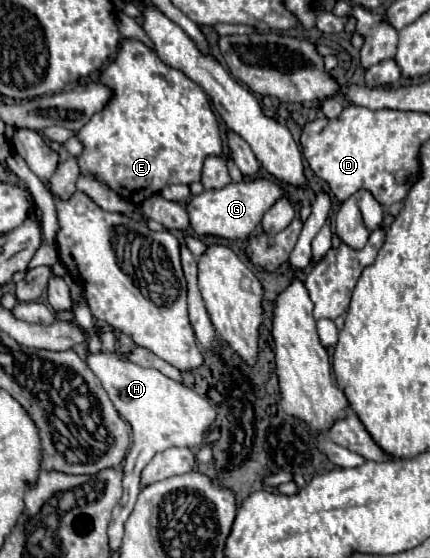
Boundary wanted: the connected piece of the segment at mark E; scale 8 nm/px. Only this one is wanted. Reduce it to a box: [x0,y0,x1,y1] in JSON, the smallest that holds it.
[77,40,223,206]

